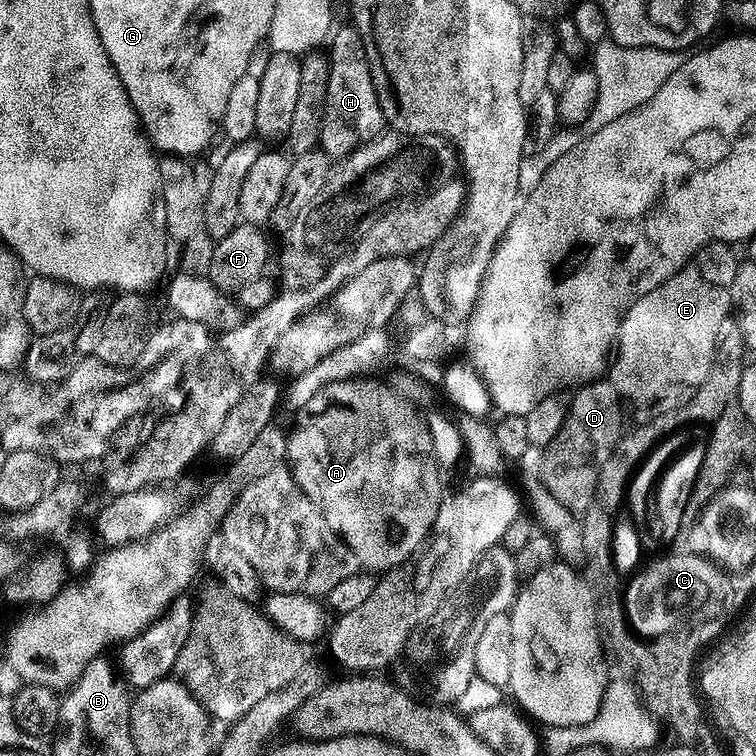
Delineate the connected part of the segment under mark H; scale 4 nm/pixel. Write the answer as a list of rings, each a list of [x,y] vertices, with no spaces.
[[[354,26],[347,27],[337,27],[331,33],[332,49],[327,49],[326,52],[330,66],[330,82],[326,86],[326,102],[318,147],[321,152],[333,158],[349,156],[356,148],[375,140],[386,128],[364,43]]]

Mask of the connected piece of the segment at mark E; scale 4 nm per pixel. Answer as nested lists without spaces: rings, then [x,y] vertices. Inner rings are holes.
[[[695,266],[675,272],[669,280],[662,282],[662,286],[650,290],[650,294],[633,302],[625,314],[620,324],[618,343],[614,348],[614,359],[610,364],[612,385],[620,391],[621,397],[628,401],[644,400],[648,392],[660,394],[677,386],[701,384],[710,374],[718,332],[729,319],[728,307],[731,309],[733,304],[729,289],[710,286],[710,282],[702,278],[702,274]]]

